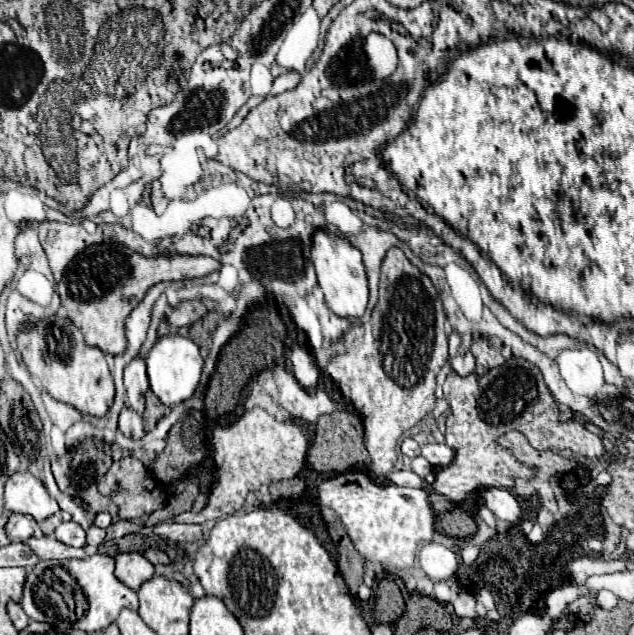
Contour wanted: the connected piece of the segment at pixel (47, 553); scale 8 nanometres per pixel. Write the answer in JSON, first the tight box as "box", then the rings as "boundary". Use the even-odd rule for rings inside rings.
{"box":[26,536,86,560],"boundary":[[[54,536],[30,538],[26,544],[34,550],[34,554],[36,554],[40,560],[48,560],[48,558],[64,560],[64,558],[84,558],[84,556],[86,556],[84,548],[74,548],[74,546],[62,544],[62,542],[56,540]]]}

